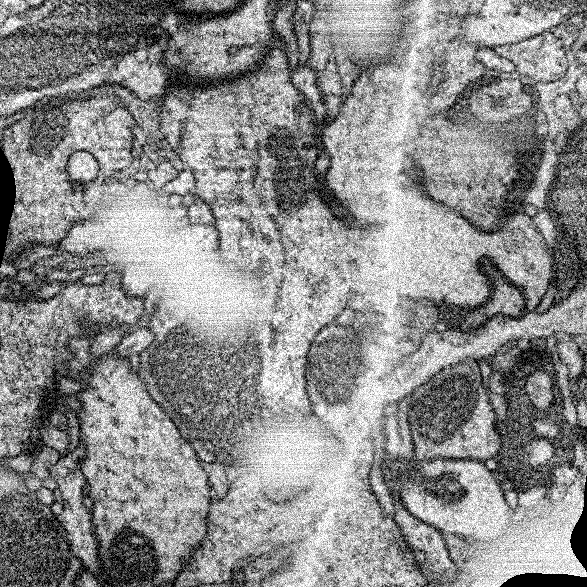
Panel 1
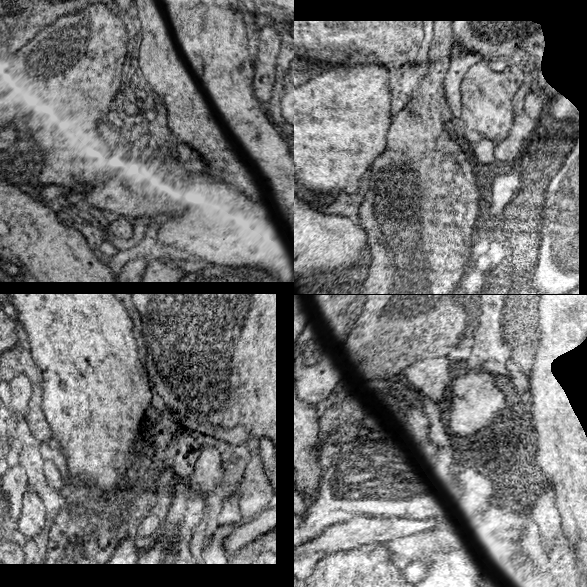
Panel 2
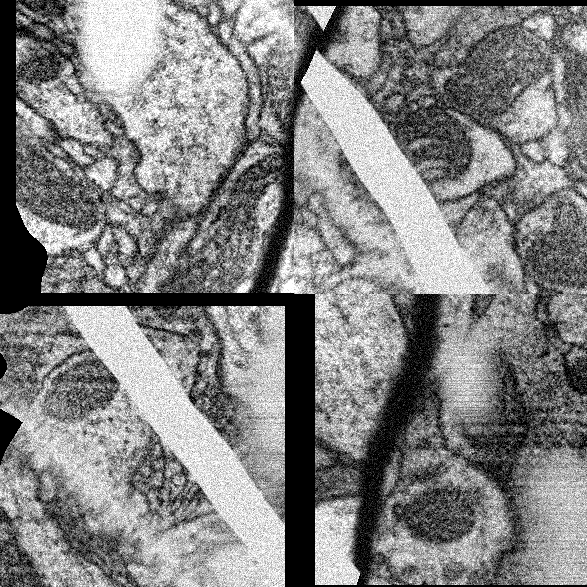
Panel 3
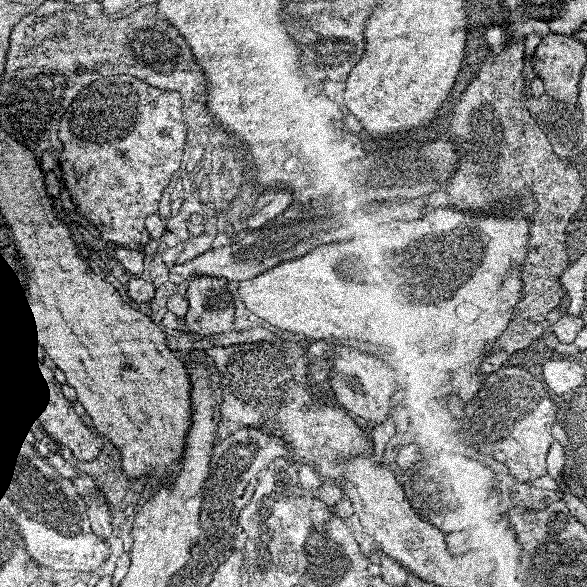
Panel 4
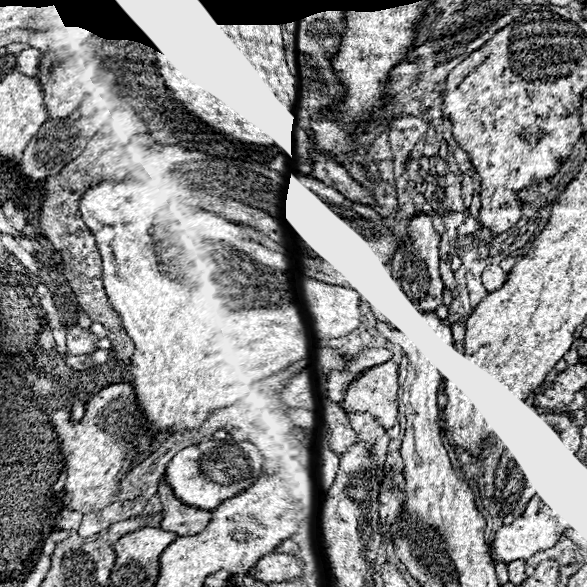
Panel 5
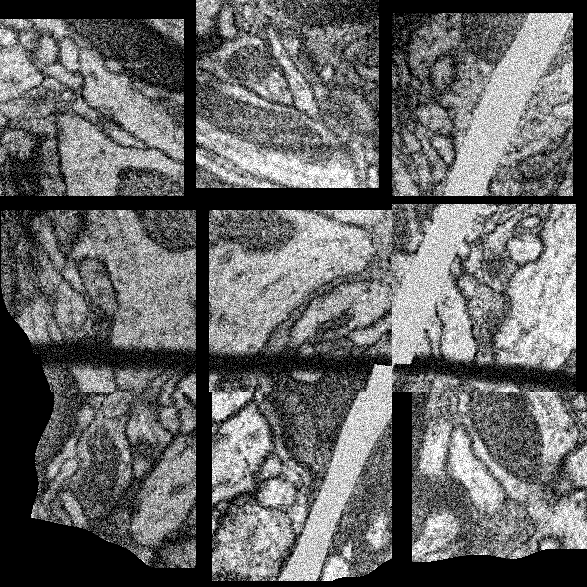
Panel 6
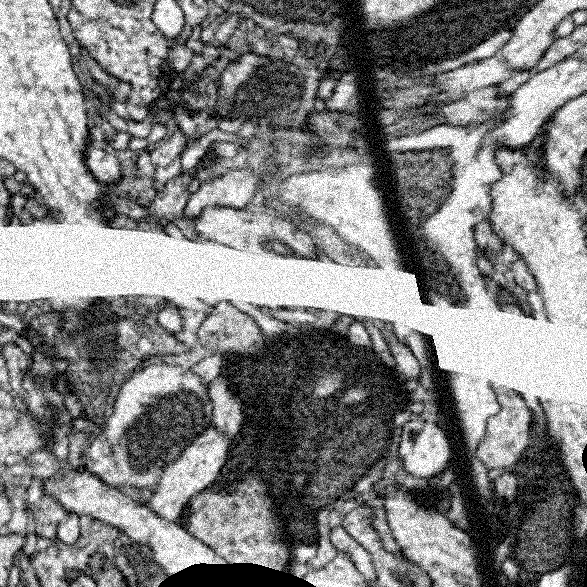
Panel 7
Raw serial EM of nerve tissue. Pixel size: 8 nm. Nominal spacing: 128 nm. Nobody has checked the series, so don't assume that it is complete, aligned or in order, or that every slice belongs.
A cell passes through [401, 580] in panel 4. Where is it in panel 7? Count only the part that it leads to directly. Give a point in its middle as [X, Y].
[341, 540]

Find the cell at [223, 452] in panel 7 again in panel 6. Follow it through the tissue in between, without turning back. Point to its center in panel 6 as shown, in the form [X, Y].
[487, 496]

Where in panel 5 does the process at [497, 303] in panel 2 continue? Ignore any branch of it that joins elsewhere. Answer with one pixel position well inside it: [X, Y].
[81, 342]

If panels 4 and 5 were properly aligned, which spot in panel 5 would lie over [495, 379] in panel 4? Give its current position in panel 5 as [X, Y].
[141, 394]

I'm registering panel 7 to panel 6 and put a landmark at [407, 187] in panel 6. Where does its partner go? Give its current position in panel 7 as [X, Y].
[200, 131]

